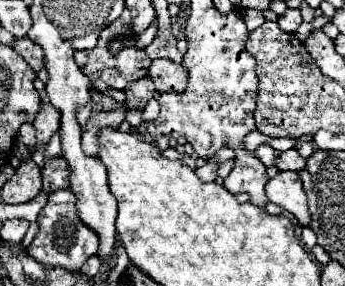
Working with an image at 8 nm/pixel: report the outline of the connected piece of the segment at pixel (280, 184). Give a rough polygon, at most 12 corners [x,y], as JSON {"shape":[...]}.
{"shape":[[279,171],[265,185],[271,203],[307,227],[309,209],[297,173]]}

